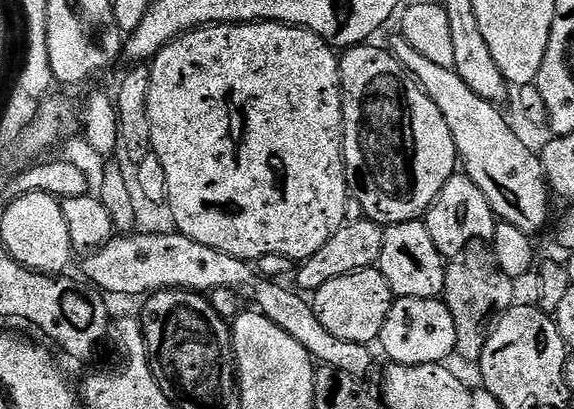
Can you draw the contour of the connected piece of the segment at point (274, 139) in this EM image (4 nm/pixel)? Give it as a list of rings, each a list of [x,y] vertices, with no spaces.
[[[224,22],[200,26],[198,30],[179,35],[155,55],[149,66],[149,124],[153,128],[151,149],[165,168],[169,183],[166,205],[171,206],[171,218],[178,233],[241,259],[254,260],[266,254],[280,254],[283,258],[302,260],[313,256],[313,252],[317,252],[317,248],[321,248],[333,232],[344,226],[349,218],[349,191],[347,169],[343,163],[343,86],[339,83],[339,59],[340,55],[312,30],[284,26],[282,22]]]

